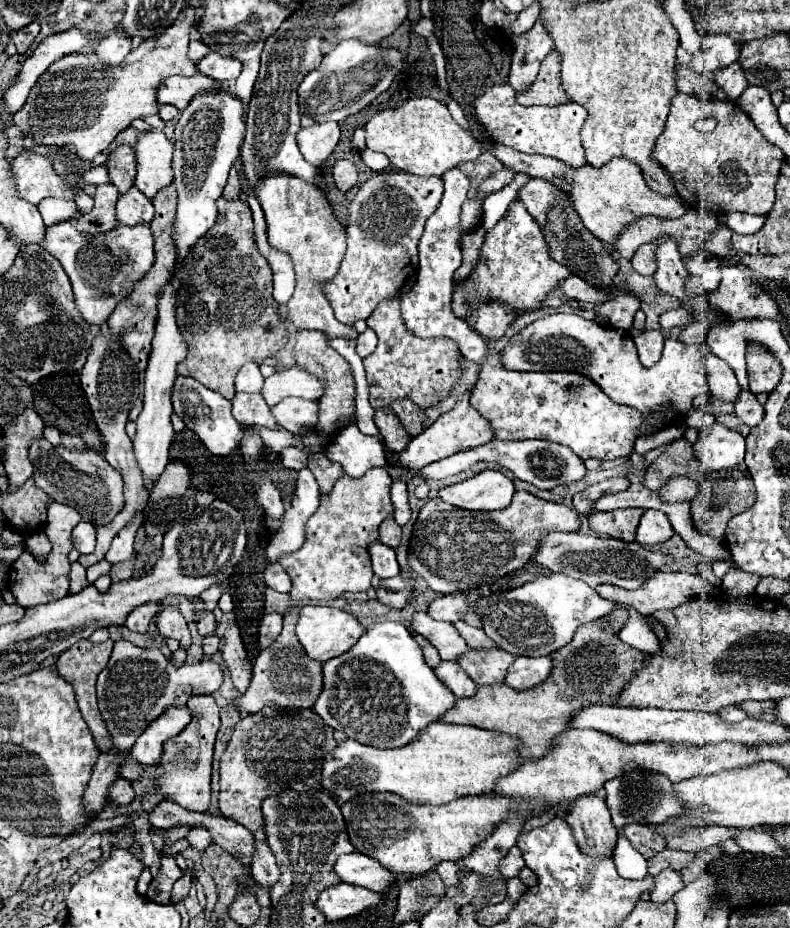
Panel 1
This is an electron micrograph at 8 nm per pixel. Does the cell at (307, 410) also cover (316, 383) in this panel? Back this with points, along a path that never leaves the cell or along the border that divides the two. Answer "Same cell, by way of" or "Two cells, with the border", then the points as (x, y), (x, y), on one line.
Two cells, with the border (271, 407), (275, 406), (277, 403), (280, 403), (284, 398), (289, 397), (298, 397), (318, 401)

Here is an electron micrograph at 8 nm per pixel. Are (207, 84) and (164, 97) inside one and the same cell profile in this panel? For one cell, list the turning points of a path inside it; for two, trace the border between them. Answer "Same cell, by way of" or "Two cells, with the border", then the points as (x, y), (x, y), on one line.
Same cell, by way of (186, 92)

